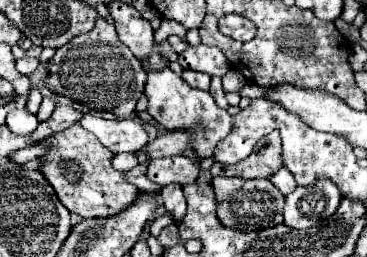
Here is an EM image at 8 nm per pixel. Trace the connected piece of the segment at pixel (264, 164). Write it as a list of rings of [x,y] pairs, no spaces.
[[[274,131],[256,143],[248,159],[234,165],[214,163],[210,173],[212,177],[226,175],[226,177],[244,177],[244,179],[270,179],[270,175],[274,175],[280,167],[284,167],[282,147],[280,147],[280,135]]]

